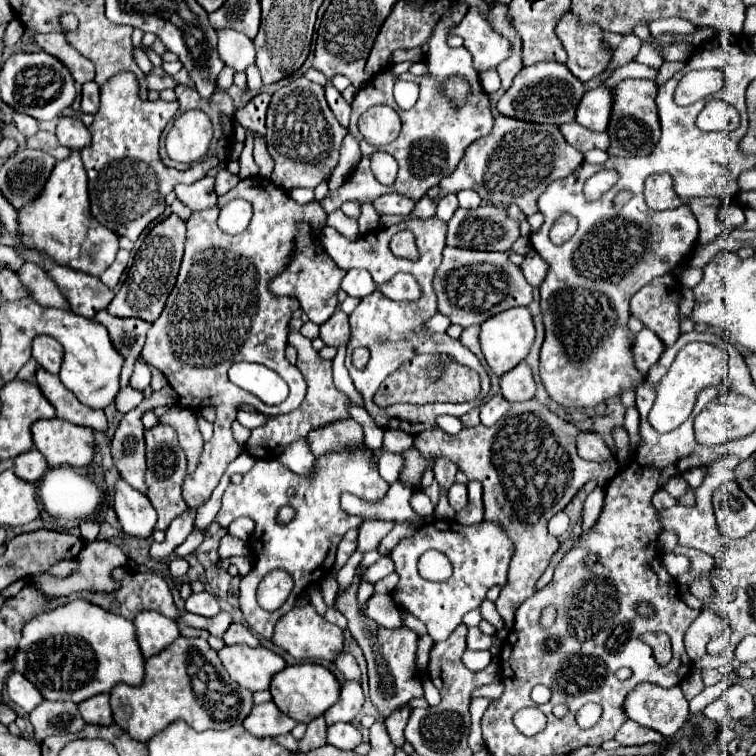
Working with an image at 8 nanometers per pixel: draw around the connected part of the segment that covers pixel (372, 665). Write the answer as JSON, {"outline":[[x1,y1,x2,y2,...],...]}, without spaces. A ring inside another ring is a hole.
{"outline":[[354,581,352,587,348,587,344,595,340,595,340,599,336,601,336,607,348,619,348,631,352,633,352,637,362,647,364,657,368,661,372,703,382,713,382,717,388,717,394,709,408,703,414,697,422,697,422,693,424,693,420,675,416,679,416,665,414,665,414,655,416,655,418,647,418,635,408,627,384,629,382,625,376,625,376,621,370,621,368,617,364,617,358,611,356,589,358,589,358,583]]}

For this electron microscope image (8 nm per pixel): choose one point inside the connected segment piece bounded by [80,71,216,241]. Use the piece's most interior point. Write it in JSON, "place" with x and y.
{"place":[127,182]}

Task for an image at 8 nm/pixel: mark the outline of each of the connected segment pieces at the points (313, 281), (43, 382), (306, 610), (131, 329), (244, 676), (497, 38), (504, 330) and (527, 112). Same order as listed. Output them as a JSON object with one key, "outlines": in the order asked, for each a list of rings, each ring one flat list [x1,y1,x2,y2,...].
{"outlines":[[[300,225,300,235,296,239,296,253,292,257,292,261,288,263,288,267,270,283,270,291,274,295,290,295,296,297,300,301,300,307,308,313,310,321,322,325,324,321,328,321,332,317,332,313,338,307,338,289,340,289,340,281,344,279,346,271,338,269,334,265,334,261,328,257,328,253,324,253,320,241,312,235,312,231,306,225]],[[38,367,36,369,36,383,42,389,42,393,46,395,46,399,54,405,56,409,56,417,66,419,70,423,76,425,84,425,84,427,92,427,96,431,106,431,108,423,104,417,104,411,94,411,86,405,82,405,74,393,70,393,64,383,60,381,58,375,48,373,46,369]],[[304,605,304,607,292,609,288,615,284,615,276,623,276,631,274,631,272,641,274,641,274,645,282,647,284,651,288,651,296,659,328,659,328,661,334,661,342,653,344,631,336,625,330,625,322,615,316,613,316,609,312,609,312,605]],[[100,311,94,319,108,329,114,347,124,355,124,367,122,367,122,375,120,375,120,385,126,387,128,381,130,381,130,375,134,371,134,363,140,357,140,351,144,347,146,331,150,329,150,323,142,321,142,319,112,317,108,311]],[[226,645,218,651,218,655,232,681,250,691,266,691,270,687,270,679,286,667,286,661,278,653,262,645]],[[474,7,468,9,468,13,464,15,462,23,454,29,454,33,464,37,464,47,472,53,472,65,477,72,496,67,498,53,500,61,510,57,512,51,510,41,496,33,488,19]],[[516,307,516,309,504,311,504,313,498,313,496,317,490,317,488,321,482,323,480,345,482,345,482,353,488,361,488,365,500,377,526,359,526,355,530,353,530,347,534,343,534,337,536,337,536,329,534,329,528,307]],[[542,61,530,67,524,67,516,77,512,87,498,99,496,109,500,115,508,115,512,119,520,121,532,121,532,123,552,123,562,125,574,121,576,107,584,95,584,85,580,79,576,79,566,65]]]}

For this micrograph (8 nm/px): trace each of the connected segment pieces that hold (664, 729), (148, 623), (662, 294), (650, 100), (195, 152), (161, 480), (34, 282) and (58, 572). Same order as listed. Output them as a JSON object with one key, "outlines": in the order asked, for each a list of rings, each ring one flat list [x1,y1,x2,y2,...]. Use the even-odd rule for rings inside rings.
{"outlines":[[[640,683,628,693,624,713,628,719,670,737,684,725,688,717,688,701,680,687,664,689,660,685]],[[142,611,140,617,134,619,134,625,136,625,140,649,146,659,164,651,168,645,172,645,176,637,180,637,176,621,162,617,160,613]],[[662,275,644,285,630,303,630,311,648,329,658,333,666,347,680,337,680,291,676,275]],[[624,79,612,87,614,91,614,107,612,117,608,123,608,135,610,135,610,147,608,155,648,155,652,153,656,141,660,139,660,121,656,111,656,83,648,79]],[[200,109,182,113,166,135,166,151,172,161,191,164,202,160,212,143,212,123]],[[158,423,152,429,146,429,146,459,148,459,148,471,146,471,148,499,158,513,156,529,166,531,168,525,172,523,172,519,176,519,178,515,182,515,188,509,188,505,182,497,182,483,184,483,184,477,188,475,188,471,186,471,188,461,184,457,184,451,178,445,176,431,170,425]],[[24,263,20,267,18,275,20,275,22,283,30,289,34,301,38,301,44,307,56,307,56,309,70,311,70,303,64,299,58,285,52,281,52,277,42,267,38,267,34,263]],[[60,561,60,563,56,563,56,565,52,565,48,573,52,573,52,575,56,575,56,577,64,577,64,575,68,575,68,573,72,573,72,569,74,569,74,567,76,567,76,563,74,563,74,561]]]}

